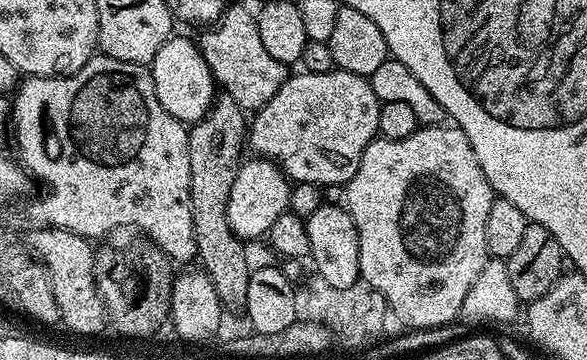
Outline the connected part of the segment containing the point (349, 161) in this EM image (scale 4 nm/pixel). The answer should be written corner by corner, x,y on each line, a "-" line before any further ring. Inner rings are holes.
303,70
302,75
291,74
284,81
284,85
280,85
280,93
276,93
276,97
272,97
272,101
268,101
268,105
261,107
258,112
249,120
248,123
248,147
250,147
255,156
265,157
274,160
283,171
286,172
287,179
295,184
302,182
310,182
317,185
324,183
339,183
345,185
350,182
352,176
356,173
356,169
360,165
360,157
364,153
364,149
378,135
378,118
380,117
380,100
376,97
376,93
372,93
372,85
369,78
356,73
348,73
347,71
333,70
328,73
312,73

